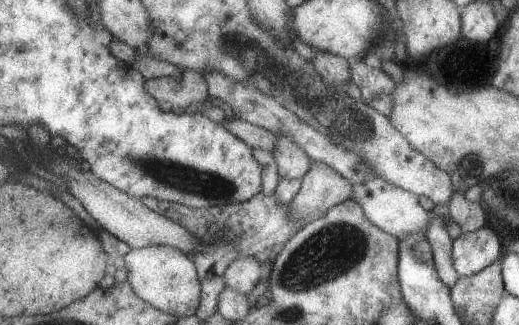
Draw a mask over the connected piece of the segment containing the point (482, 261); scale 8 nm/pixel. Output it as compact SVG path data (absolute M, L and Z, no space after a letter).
M480 227L471 232L461 233L453 240L452 260L459 276L472 276L482 272L489 264L503 256L502 244L496 231Z

